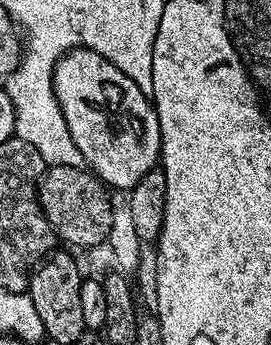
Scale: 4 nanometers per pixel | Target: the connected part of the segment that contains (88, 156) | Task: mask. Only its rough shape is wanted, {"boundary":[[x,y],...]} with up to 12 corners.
{"boundary":[[98,52],[52,73],[68,134],[105,187],[157,169],[149,95]]}

